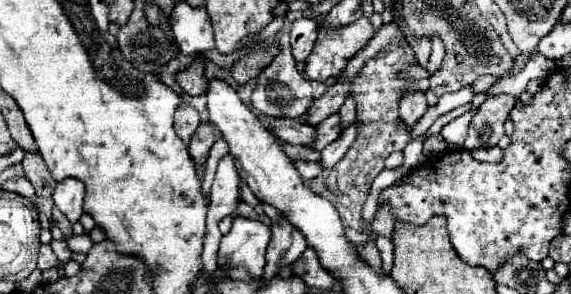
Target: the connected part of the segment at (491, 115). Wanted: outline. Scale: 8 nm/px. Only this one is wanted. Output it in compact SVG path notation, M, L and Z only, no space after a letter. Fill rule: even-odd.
M494 95L486 99L488 107L480 107L468 127L468 135L464 141L464 149L484 149L490 145L496 145L506 133L504 133L504 121L508 119L514 99L510 95ZM496 105L496 107L490 107Z

